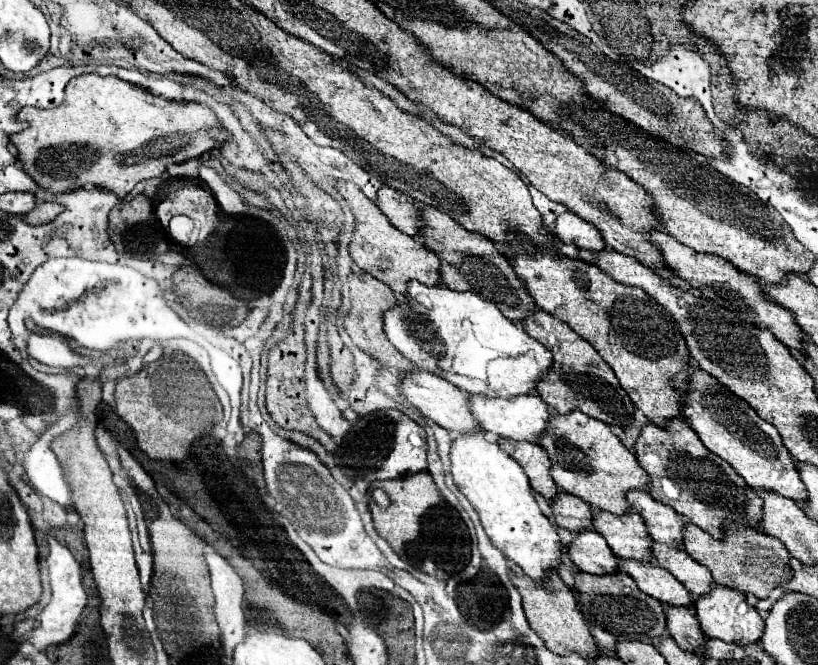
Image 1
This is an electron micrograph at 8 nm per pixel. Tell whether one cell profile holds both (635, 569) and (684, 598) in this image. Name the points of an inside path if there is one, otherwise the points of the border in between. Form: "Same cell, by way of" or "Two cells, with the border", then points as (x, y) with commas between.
Same cell, by way of (657, 575)

